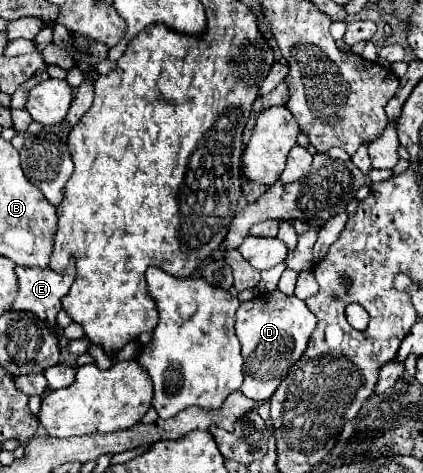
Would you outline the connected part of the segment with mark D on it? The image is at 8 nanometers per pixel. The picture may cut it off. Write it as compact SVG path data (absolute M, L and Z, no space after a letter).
M280 290L258 294L242 302L236 312L236 336L244 356L244 382L240 392L250 400L268 400L282 382L282 376L300 360L314 328L316 318L306 308L304 300L286 296Z

